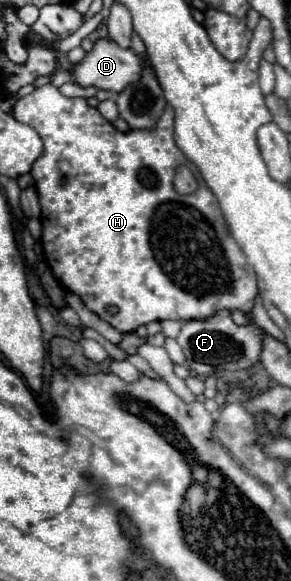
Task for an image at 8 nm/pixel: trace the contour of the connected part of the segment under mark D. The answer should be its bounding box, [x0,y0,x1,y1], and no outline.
[70,39,142,91]

